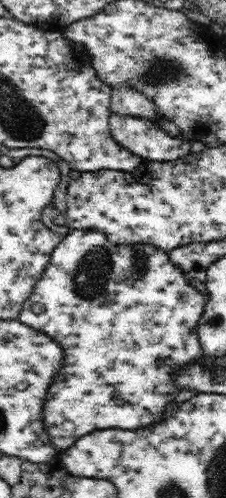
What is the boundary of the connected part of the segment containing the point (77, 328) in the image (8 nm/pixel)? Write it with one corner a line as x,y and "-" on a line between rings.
77,229
70,231
59,245
51,252
50,260
39,281
35,284
31,295
24,301
18,320
33,329
46,333
51,339
59,344
63,352
63,361
54,380
48,385
43,402
43,424
45,432
51,438
51,444
57,452
65,452
70,449
75,441
83,435
89,435
97,429
109,429
109,427
121,427
123,430
139,429
149,423
149,427
157,425
159,419
165,413
165,407
175,399
179,388
174,382
174,371
182,368
185,364
201,357
202,347
197,335
199,318
207,303
207,294
201,286
193,283
189,277
173,265
170,260
170,252
155,247
152,243
133,243
133,245
117,245
107,241
104,233
96,229

